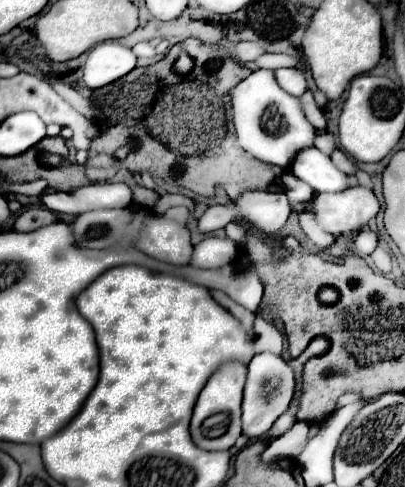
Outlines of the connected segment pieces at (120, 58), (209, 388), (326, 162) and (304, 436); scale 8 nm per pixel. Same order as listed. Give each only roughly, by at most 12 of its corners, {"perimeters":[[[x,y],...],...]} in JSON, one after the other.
{"perimeters":[[[117,41],[89,51],[83,81],[99,89],[133,71],[137,57]],[[221,363],[191,417],[197,447],[223,451],[241,435],[247,365]],[[315,147],[301,149],[291,173],[317,193],[349,187],[347,175]],[[295,423],[273,439],[263,463],[297,457],[309,439],[309,425]]]}

